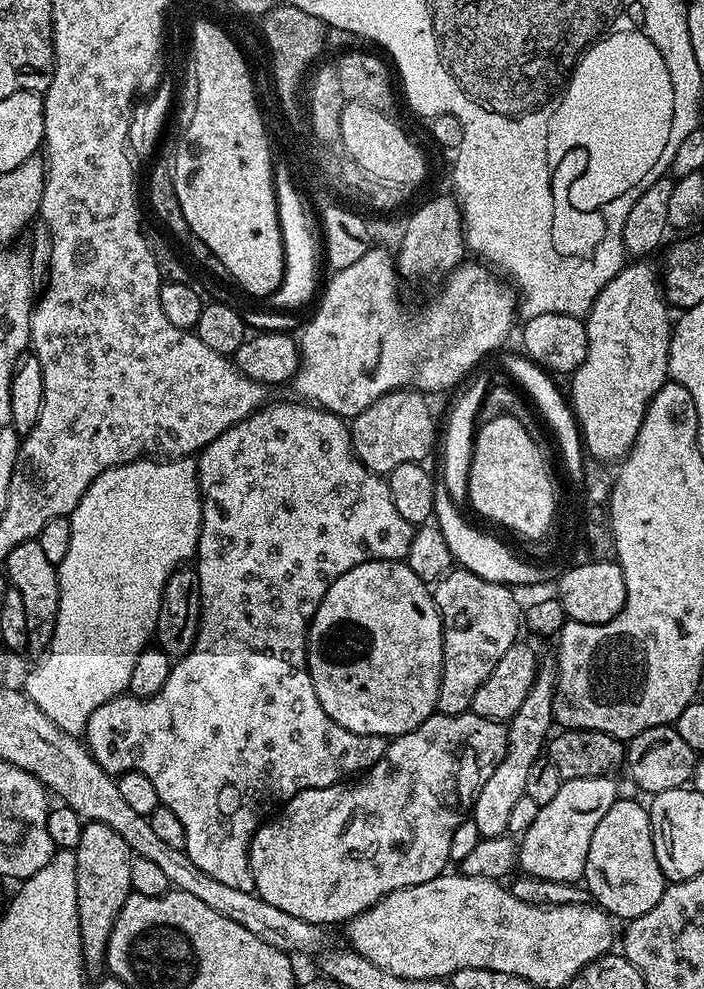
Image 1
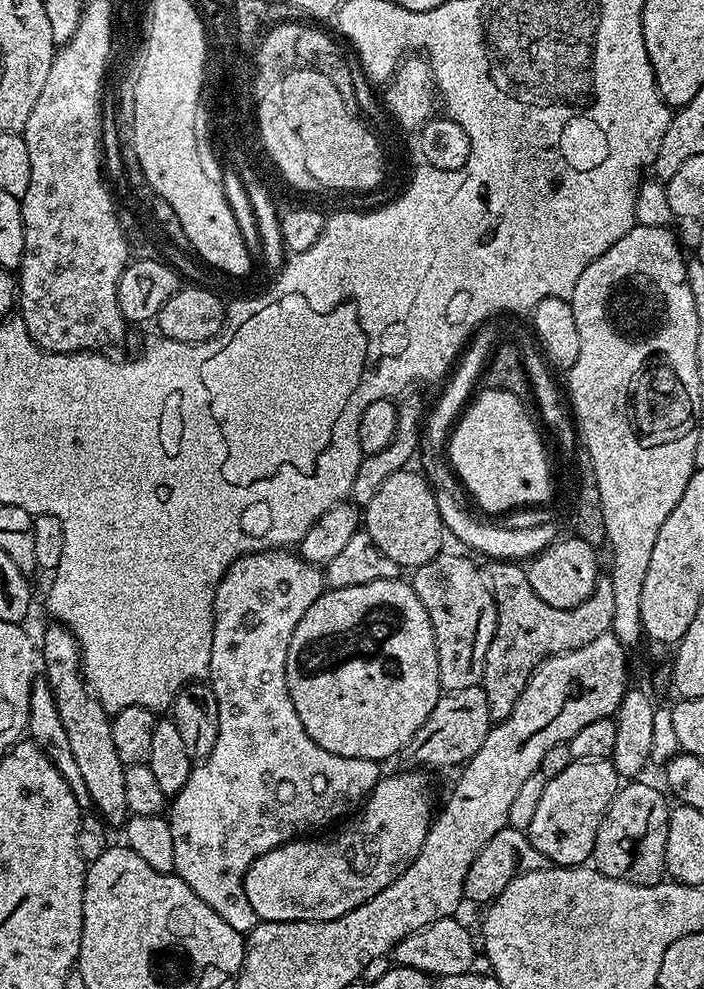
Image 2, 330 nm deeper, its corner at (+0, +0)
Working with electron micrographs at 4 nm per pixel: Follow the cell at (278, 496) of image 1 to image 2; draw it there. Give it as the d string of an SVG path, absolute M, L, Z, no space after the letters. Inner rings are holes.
M273 550L252 552L249 556L238 558L228 567L222 582L218 582L214 594L212 645L210 646L208 671L214 690L214 698L218 698L218 740L214 742L214 750L208 755L207 760L197 763L193 767L186 786L182 786L182 790L177 796L171 797L166 819L170 826L170 834L174 837L175 875L181 876L186 882L186 886L190 886L190 890L194 890L194 894L198 894L198 898L202 898L202 902L206 902L206 906L210 906L210 910L214 910L214 914L218 914L218 918L222 918L228 925L234 926L234 930L245 934L251 932L258 923L258 918L254 914L254 906L250 906L244 893L244 875L248 867L262 854L266 854L290 840L297 839L298 834L312 834L315 833L312 832L315 828L324 828L327 824L333 823L332 825L335 825L337 822L343 821L361 801L371 794L382 775L381 765L375 760L342 758L330 754L330 750L322 750L322 746L318 746L318 742L314 742L314 738L310 738L310 734L306 734L306 730L302 726L302 718L298 718L298 710L294 710L294 702L290 698L290 690L286 682L286 654L290 646L290 638L294 634L298 622L302 622L302 614L306 614L306 610L310 610L310 606L314 606L316 599L325 591L324 573L317 565L307 564L295 551Z

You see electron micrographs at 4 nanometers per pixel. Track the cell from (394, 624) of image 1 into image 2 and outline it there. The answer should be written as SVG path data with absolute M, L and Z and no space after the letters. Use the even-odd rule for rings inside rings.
M407 579L383 580L382 582L366 582L366 586L342 586L328 588L316 599L314 606L302 614L302 622L294 630L290 638L290 646L286 654L286 682L290 690L290 698L294 702L294 710L298 710L298 718L302 718L302 726L322 750L330 750L330 754L342 758L366 758L384 762L387 756L395 752L403 753L414 734L430 718L430 710L440 701L442 689L438 682L438 650L434 642L434 626L430 626L430 614L426 614L426 606L418 598Z

